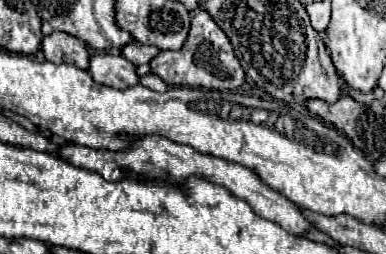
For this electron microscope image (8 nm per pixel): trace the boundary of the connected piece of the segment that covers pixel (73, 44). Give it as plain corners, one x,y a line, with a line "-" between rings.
53,30
49,36
43,36
41,52
45,54
45,60
55,62
55,64
65,62
81,70
87,70
89,66
89,52
87,52
85,42
67,32

